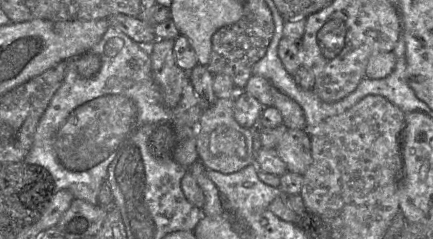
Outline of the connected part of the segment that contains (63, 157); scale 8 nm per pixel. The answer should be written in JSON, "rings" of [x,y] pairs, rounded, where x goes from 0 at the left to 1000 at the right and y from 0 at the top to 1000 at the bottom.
{"rings":[[[254,109],[208,218],[233,247],[226,310],[210,331],[192,326],[178,297],[173,243],[155,251],[145,343],[95,490],[79,556],[74,615],[53,669],[104,703],[134,795],[159,795],[173,833],[224,858],[231,782],[245,762],[249,699],[279,607],[330,523],[395,510],[400,460],[376,431],[372,381],[353,326],[339,197],[321,188],[284,134]]]}

